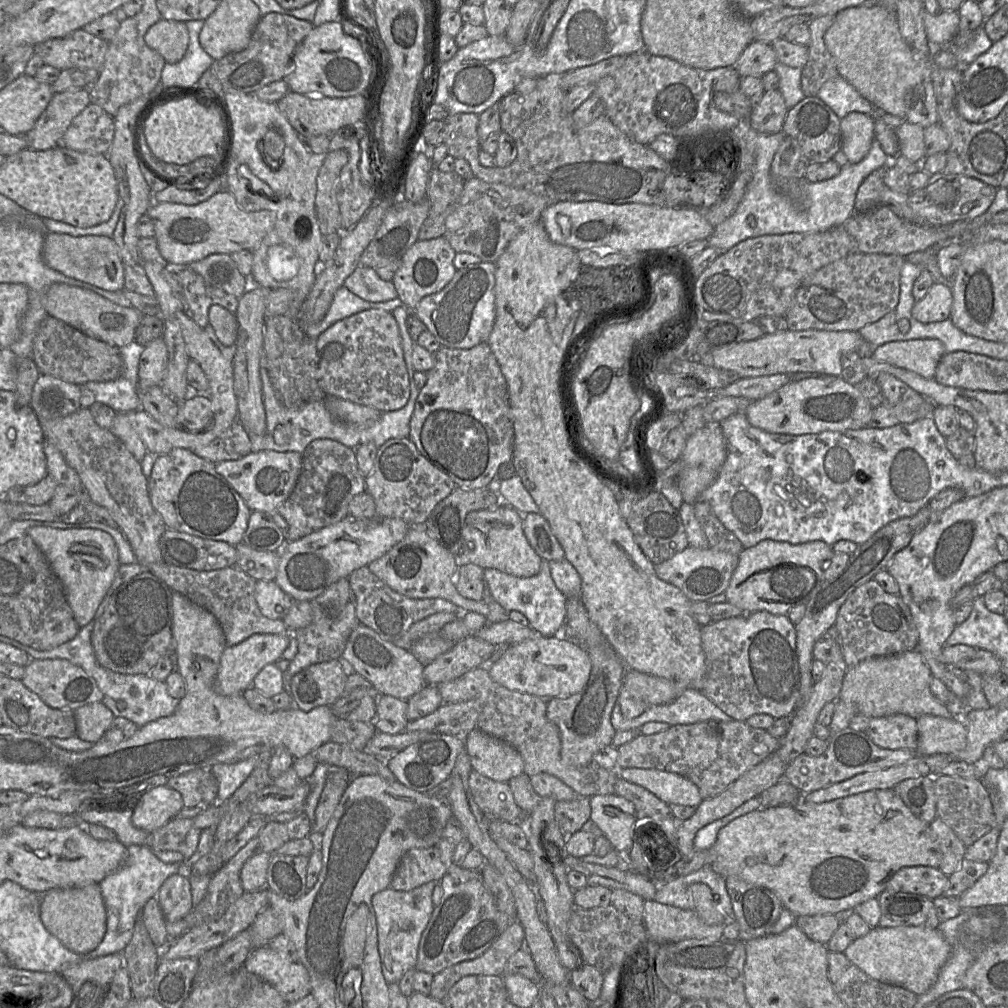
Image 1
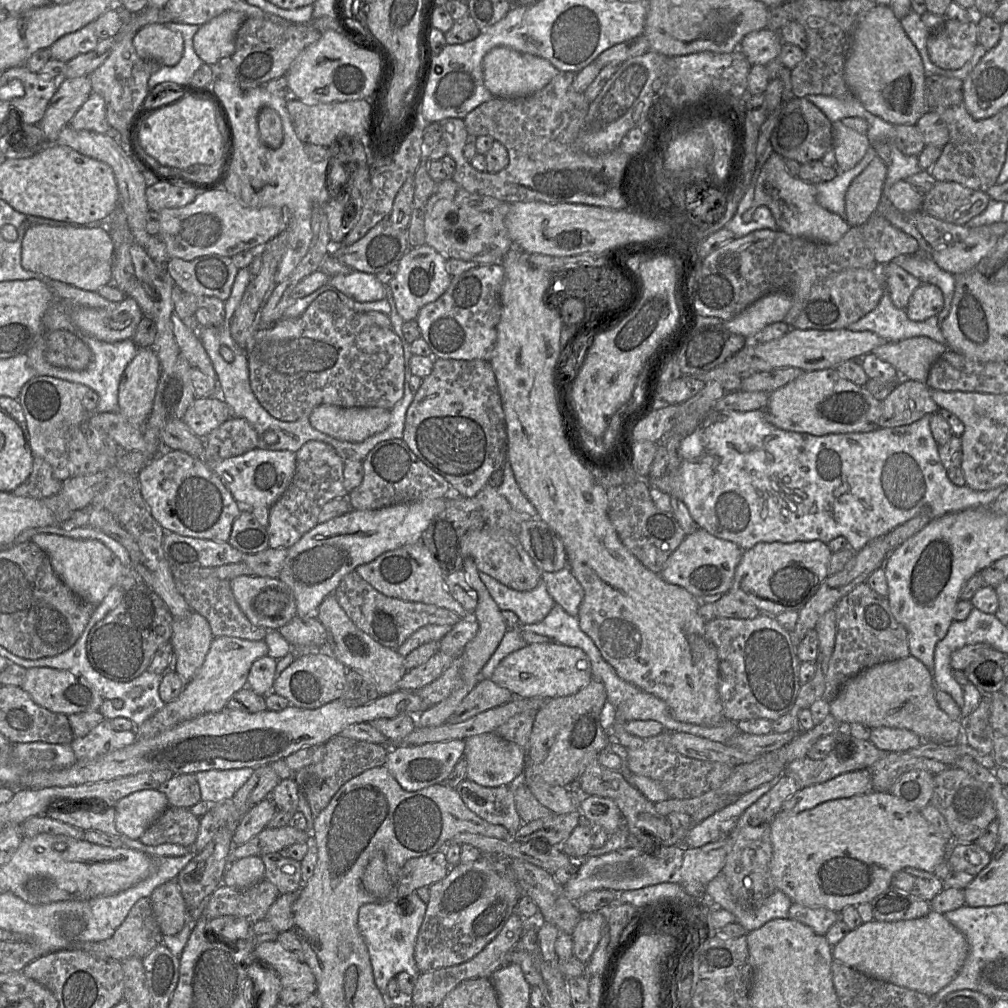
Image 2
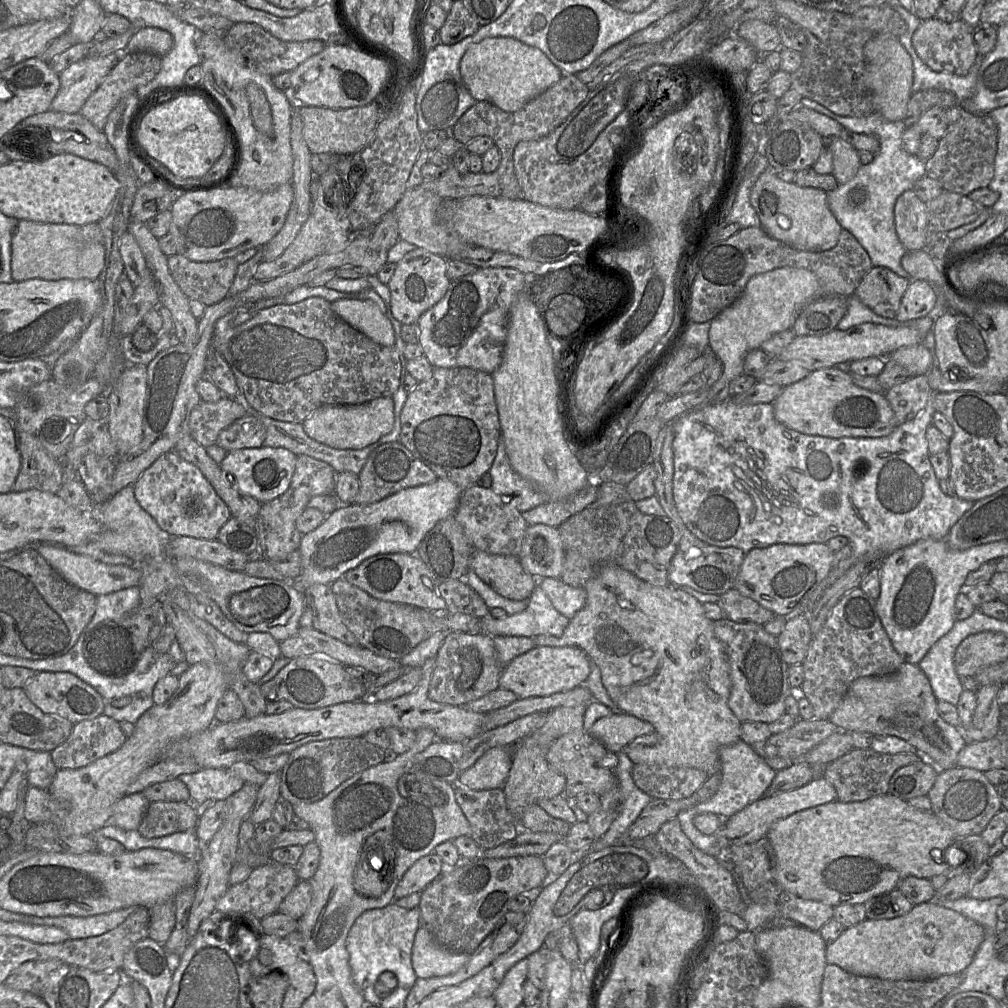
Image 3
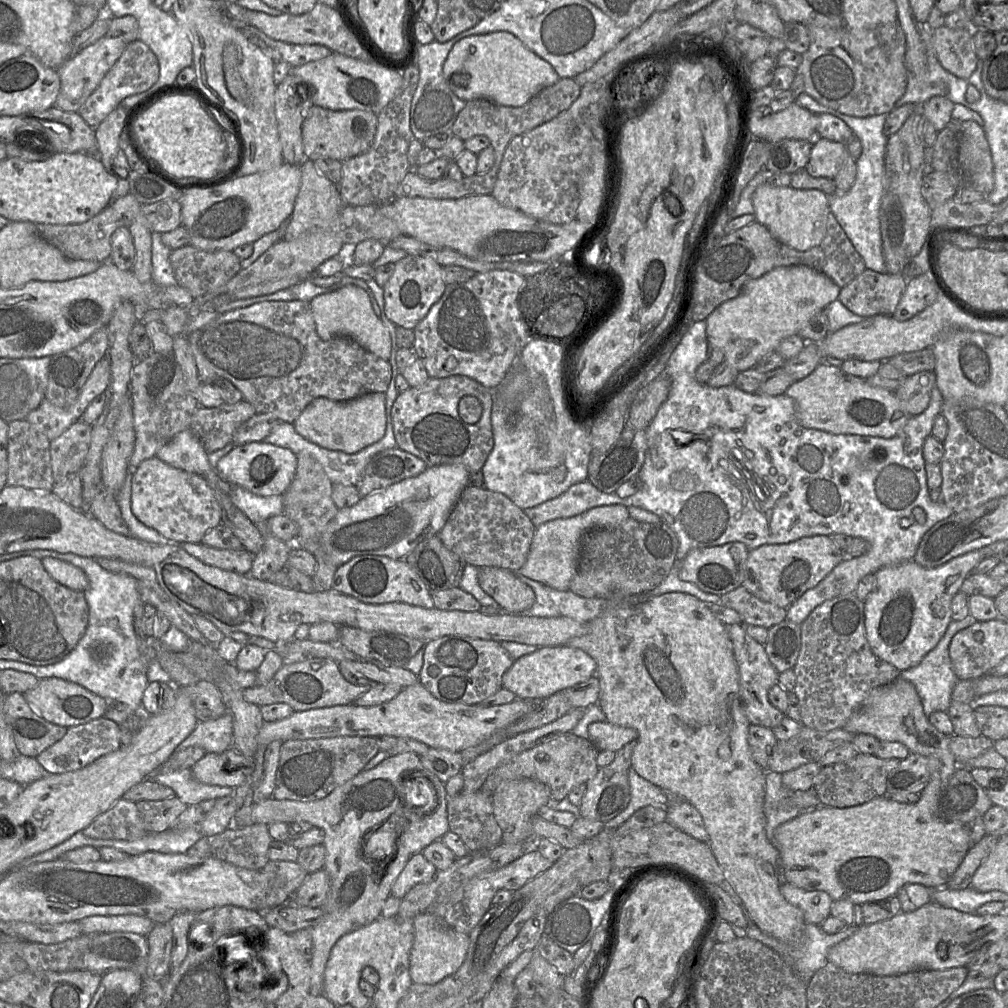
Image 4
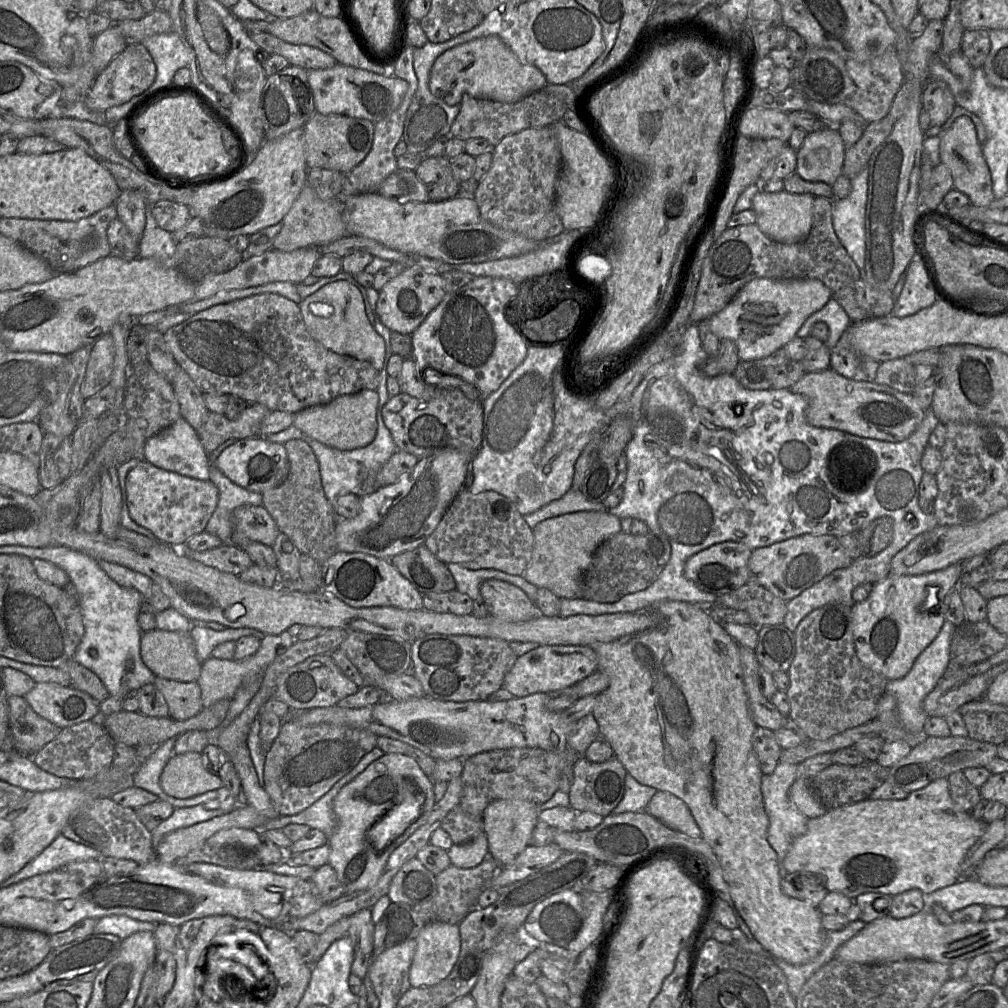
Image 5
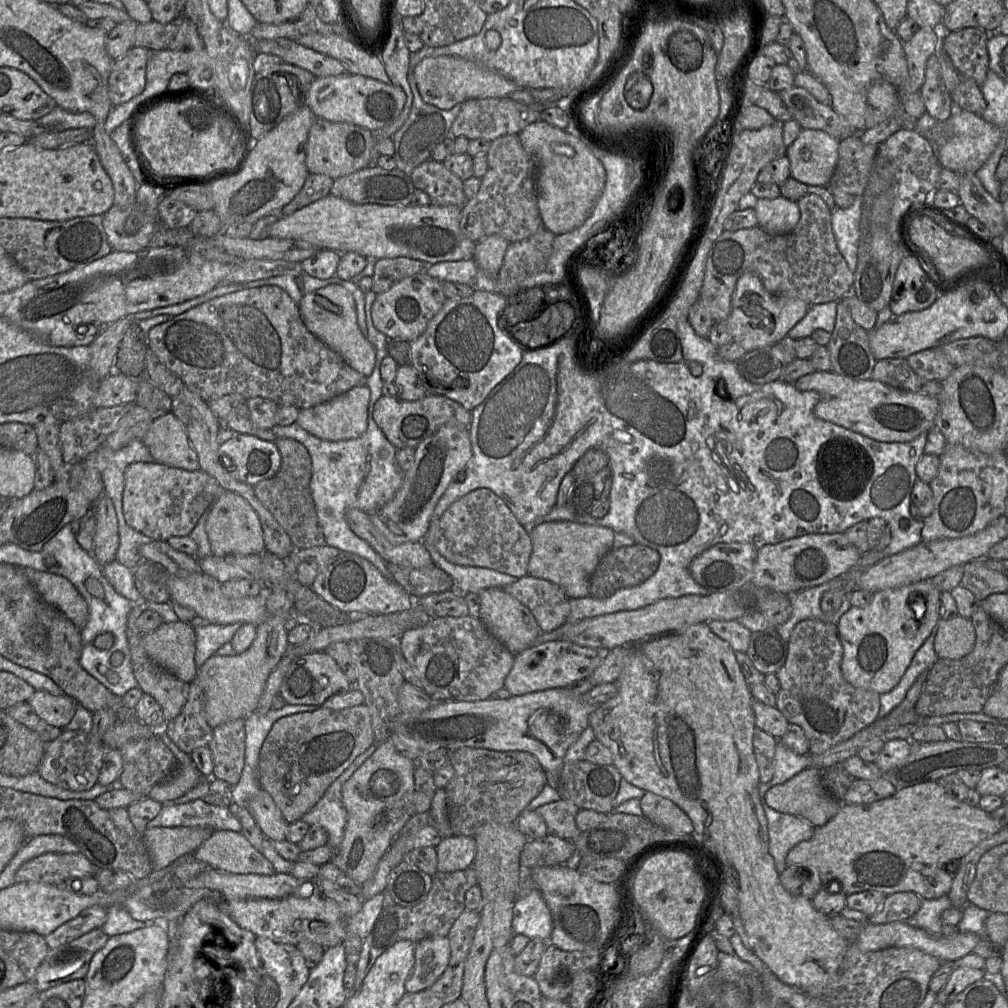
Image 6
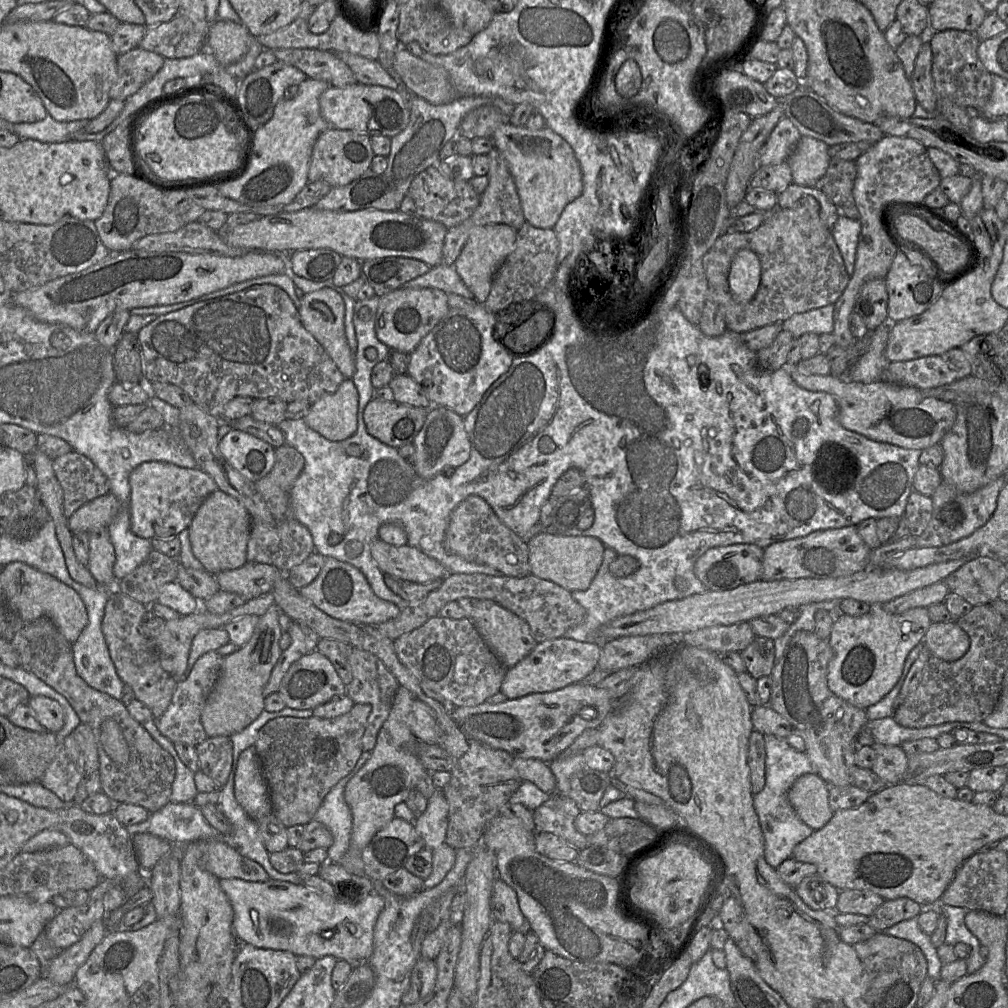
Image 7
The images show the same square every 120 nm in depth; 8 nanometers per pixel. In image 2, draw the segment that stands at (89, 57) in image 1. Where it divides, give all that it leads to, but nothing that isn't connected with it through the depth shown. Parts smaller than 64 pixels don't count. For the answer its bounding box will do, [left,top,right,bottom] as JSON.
[50,22,99,64]

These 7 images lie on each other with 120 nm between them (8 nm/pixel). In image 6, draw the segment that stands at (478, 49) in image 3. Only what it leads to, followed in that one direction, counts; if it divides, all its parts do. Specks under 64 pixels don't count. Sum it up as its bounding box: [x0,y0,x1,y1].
[413,56,520,110]

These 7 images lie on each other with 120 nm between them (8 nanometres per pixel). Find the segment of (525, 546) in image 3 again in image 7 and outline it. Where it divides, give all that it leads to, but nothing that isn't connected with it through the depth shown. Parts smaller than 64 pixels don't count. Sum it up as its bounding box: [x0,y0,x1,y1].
[528,533,606,592]

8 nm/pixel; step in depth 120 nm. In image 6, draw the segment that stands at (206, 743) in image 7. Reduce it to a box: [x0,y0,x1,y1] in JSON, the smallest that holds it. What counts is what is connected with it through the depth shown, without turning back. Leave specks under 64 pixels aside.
[208,718,245,786]

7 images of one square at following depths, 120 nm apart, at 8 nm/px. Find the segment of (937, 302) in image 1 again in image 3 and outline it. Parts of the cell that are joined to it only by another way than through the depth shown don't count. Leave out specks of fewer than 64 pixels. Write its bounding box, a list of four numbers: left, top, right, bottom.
[896,280,937,322]

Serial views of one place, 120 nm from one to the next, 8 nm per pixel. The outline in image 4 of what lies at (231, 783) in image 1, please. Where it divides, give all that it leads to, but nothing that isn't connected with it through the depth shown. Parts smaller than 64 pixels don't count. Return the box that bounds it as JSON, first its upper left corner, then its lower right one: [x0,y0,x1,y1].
[148,765,234,805]

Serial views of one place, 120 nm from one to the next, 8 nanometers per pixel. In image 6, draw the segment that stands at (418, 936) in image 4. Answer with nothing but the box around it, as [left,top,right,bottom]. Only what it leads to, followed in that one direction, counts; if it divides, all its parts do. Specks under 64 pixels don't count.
[405,936,450,993]

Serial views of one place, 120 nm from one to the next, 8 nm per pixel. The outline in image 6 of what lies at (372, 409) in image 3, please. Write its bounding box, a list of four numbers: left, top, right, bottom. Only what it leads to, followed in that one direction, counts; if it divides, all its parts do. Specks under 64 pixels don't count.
[296,386,370,441]

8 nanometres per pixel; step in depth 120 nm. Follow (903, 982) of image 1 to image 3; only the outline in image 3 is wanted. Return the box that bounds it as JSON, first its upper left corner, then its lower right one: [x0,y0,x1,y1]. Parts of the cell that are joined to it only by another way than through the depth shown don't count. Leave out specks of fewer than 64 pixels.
[826,901,984,981]

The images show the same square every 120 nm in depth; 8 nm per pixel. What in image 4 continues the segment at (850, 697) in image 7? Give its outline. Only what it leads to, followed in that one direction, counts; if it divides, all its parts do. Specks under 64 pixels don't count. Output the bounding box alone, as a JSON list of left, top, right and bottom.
[864,549,984,671]

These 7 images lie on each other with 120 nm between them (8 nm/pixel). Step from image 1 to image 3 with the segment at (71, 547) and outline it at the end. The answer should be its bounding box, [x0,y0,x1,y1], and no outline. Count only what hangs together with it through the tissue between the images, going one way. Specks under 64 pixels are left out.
[38,545,141,596]

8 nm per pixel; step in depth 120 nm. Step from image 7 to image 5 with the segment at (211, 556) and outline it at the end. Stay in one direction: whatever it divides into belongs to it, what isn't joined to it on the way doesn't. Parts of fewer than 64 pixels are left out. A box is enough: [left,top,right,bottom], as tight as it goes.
[225,505,280,547]

